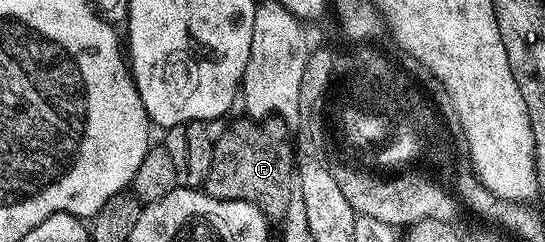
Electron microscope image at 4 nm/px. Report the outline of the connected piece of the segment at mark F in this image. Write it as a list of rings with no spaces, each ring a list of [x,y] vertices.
[[[273,115],[263,119],[243,119],[227,126],[225,133],[212,146],[210,175],[202,186],[211,197],[245,201],[258,207],[269,219],[283,219],[290,211],[290,199],[294,196],[294,137],[288,133],[287,120]]]

